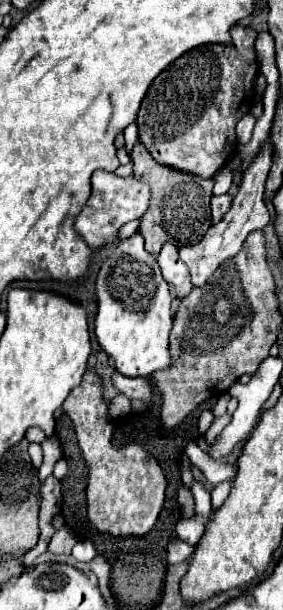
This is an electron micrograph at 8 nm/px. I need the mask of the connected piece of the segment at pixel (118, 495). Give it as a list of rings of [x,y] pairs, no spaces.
[[[86,371],[82,383],[70,391],[62,405],[64,413],[70,415],[78,443],[82,449],[82,457],[88,465],[88,485],[86,485],[86,515],[90,525],[114,537],[146,535],[164,505],[166,493],[166,477],[156,463],[156,459],[138,443],[126,443],[122,447],[112,445],[114,425],[106,413],[106,403],[102,401],[102,387],[94,371]]]

